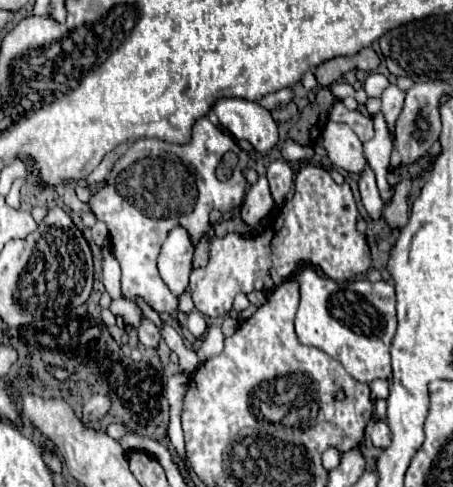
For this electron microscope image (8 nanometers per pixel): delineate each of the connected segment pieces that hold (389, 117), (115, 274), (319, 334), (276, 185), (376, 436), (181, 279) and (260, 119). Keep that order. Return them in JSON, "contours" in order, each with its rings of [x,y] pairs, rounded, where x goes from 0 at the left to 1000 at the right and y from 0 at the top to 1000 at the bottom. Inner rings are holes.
{"contours":[[[[863,170],[863,175],[845,187],[841,207],[845,207],[841,228],[850,232],[850,248],[859,248],[859,273],[863,273],[863,281],[868,281],[868,257],[872,257],[872,248],[876,248],[876,240],[881,240],[885,224],[890,224],[894,187]]],[[[227,503],[227,581],[245,610],[267,610],[263,573],[267,573],[267,552],[249,524],[249,511],[245,503]]],[[[687,548],[660,552],[638,573],[660,585],[664,610],[651,651],[660,704],[700,713],[753,741],[766,766],[797,786],[819,786],[828,774],[854,778],[863,770],[859,713],[876,676],[868,585],[850,577],[819,581],[815,573],[744,581]]],[[[603,331],[589,343],[589,368],[594,368],[594,388],[607,413],[607,429],[625,425],[629,417],[629,400],[638,396],[642,380],[647,380],[647,351],[634,339],[634,331]]],[[[832,864],[823,873],[823,881],[819,881],[819,906],[837,922],[850,922],[863,910],[863,885],[859,885],[859,873],[850,864]]],[[[391,462],[373,478],[351,520],[355,573],[386,606],[400,606],[417,585],[417,565],[426,556],[426,544],[422,544],[426,520],[430,520],[430,503],[422,495],[422,483],[404,462]]],[[[483,203],[475,207],[470,228],[479,232],[483,253],[523,290],[550,290],[572,314],[589,314],[598,302],[607,302],[616,285],[611,253],[572,211],[541,203]]]]}

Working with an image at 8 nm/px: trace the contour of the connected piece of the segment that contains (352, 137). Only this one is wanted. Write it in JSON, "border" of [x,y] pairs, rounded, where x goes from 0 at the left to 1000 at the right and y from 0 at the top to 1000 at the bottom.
{"border":[[[726,248],[713,269],[713,302],[722,306],[726,326],[744,343],[753,343],[788,363],[801,359],[801,351],[810,343],[801,294],[792,290],[792,281],[779,273],[779,265],[766,253]]]}

